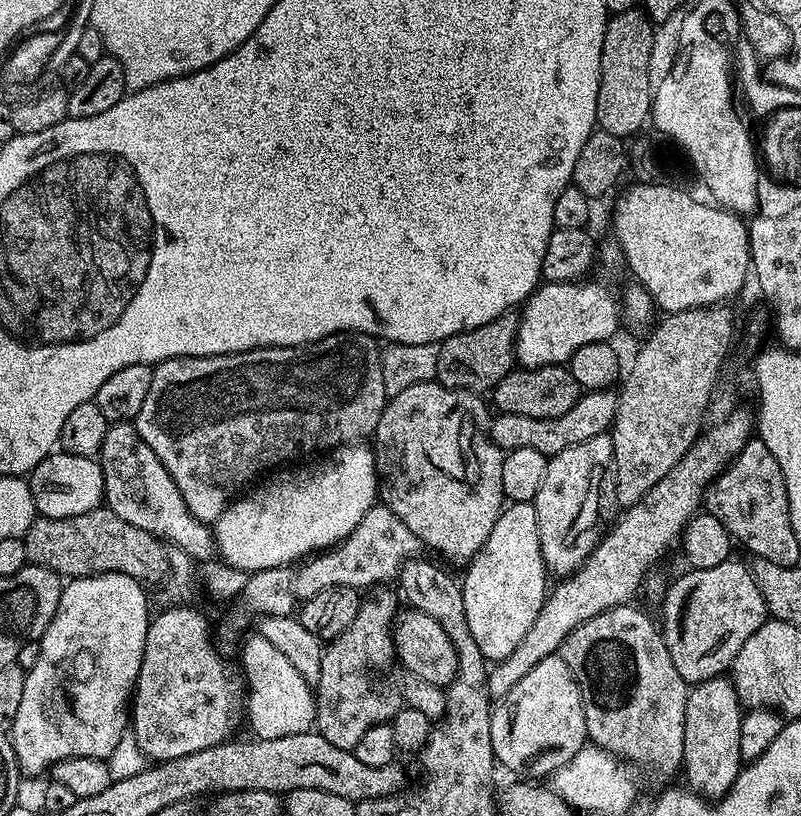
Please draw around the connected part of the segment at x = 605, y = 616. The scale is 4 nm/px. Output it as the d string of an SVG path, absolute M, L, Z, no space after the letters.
M632 604L620 605L578 625L560 644L558 654L570 666L579 684L587 739L631 763L644 766L664 780L677 775L683 765L686 698L690 686L675 669L657 623L655 626L648 615L634 607Z

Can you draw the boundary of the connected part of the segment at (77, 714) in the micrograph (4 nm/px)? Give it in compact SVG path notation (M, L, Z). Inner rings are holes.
M107 572L97 576L77 576L69 579L61 587L58 610L54 614L50 626L39 639L41 649L38 662L35 662L33 668L26 672L26 686L22 689L22 702L18 706L18 718L14 718L10 729L10 739L14 746L16 761L20 763L21 773L25 777L36 776L39 772L47 773L52 765L70 758L89 756L90 758L107 760L110 754L114 754L114 746L118 746L120 739L129 731L130 705L136 691L136 679L142 666L142 654L146 650L146 634L148 633L148 621L150 619L148 596L144 592L147 592L145 585L141 584L139 580L117 572Z

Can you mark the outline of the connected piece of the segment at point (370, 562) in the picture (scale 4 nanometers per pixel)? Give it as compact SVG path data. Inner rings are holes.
M378 502L362 517L356 529L339 544L305 559L295 569L292 578L292 592L297 601L314 598L329 586L350 586L357 590L375 589L387 585L387 580L395 581L400 575L400 567L406 561L419 557L422 552L420 539L383 502ZM300 568L300 569L299 569ZM376 584L376 585L375 585Z

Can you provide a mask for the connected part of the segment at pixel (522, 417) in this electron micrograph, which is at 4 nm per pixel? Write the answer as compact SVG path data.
M606 388L597 392L585 391L578 402L574 402L574 406L570 406L570 410L558 418L526 418L526 414L500 412L491 417L488 434L505 454L529 448L551 458L562 454L562 450L570 446L578 446L590 438L605 435L611 429L612 419L616 417L616 398L617 393Z

